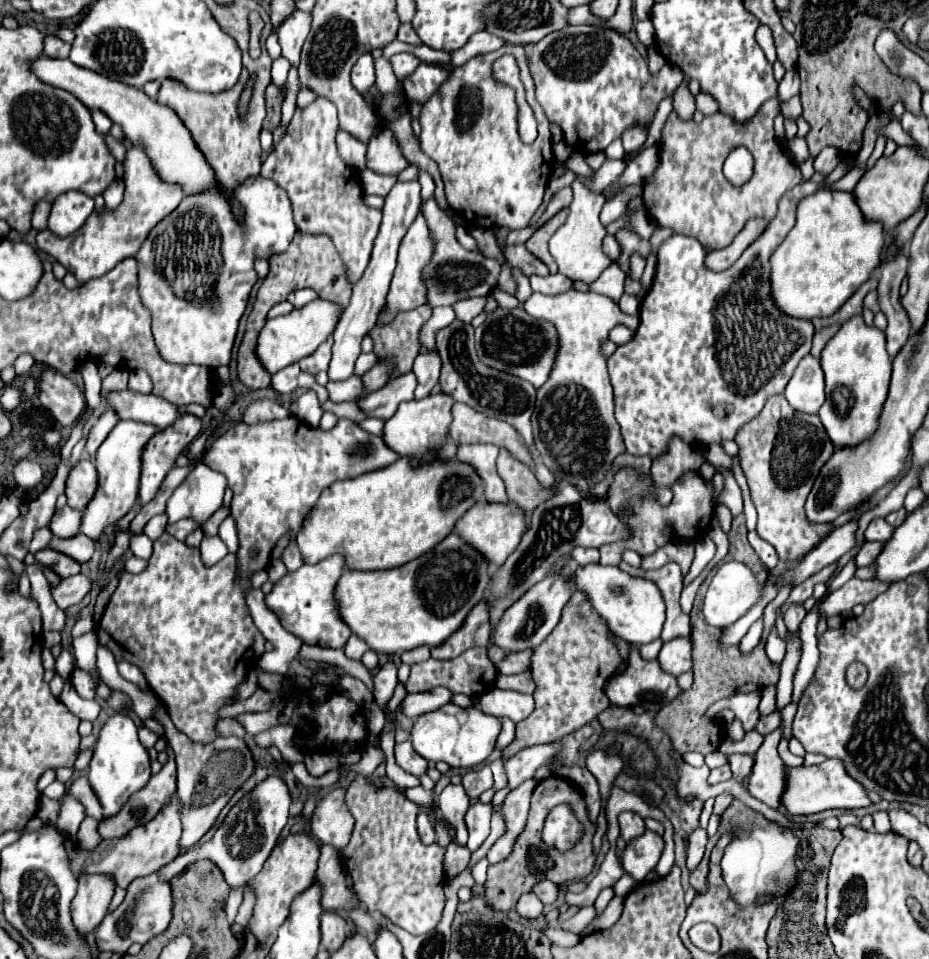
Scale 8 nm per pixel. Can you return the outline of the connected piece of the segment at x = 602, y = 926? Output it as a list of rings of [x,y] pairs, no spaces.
[[[614,896],[609,902],[606,909],[603,911],[602,916],[594,918],[594,922],[588,926],[586,934],[594,932],[594,930],[606,930],[606,928],[612,928],[618,920],[620,920],[621,913],[623,911],[624,898]]]

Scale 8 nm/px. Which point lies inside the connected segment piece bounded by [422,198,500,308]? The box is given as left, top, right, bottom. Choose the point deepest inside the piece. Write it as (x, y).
(454, 274)

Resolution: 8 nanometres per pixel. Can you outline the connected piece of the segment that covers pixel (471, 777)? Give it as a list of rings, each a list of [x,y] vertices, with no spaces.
[[[486,764],[486,766],[478,768],[478,770],[470,770],[470,772],[466,772],[462,776],[462,780],[464,780],[462,786],[464,786],[468,798],[470,800],[476,800],[484,790],[492,788],[492,772],[490,772],[490,766]]]

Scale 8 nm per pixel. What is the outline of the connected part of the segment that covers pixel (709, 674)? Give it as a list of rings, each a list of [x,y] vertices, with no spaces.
[[[710,578],[700,586],[698,596],[694,600],[694,608],[690,612],[694,684],[690,690],[684,690],[678,698],[674,698],[670,704],[666,704],[658,712],[658,718],[656,718],[656,724],[670,734],[670,738],[680,754],[686,754],[686,752],[708,754],[718,750],[724,732],[714,718],[703,717],[708,706],[718,700],[732,697],[734,694],[749,693],[770,686],[772,676],[776,680],[776,672],[778,672],[778,666],[770,664],[762,644],[748,656],[742,656],[738,652],[738,648],[728,648],[728,650],[718,648],[718,638],[720,638],[722,630],[718,630],[714,626],[706,626],[706,620],[702,618],[702,612],[700,612],[702,610],[702,592],[706,592],[708,582],[710,582]]]

